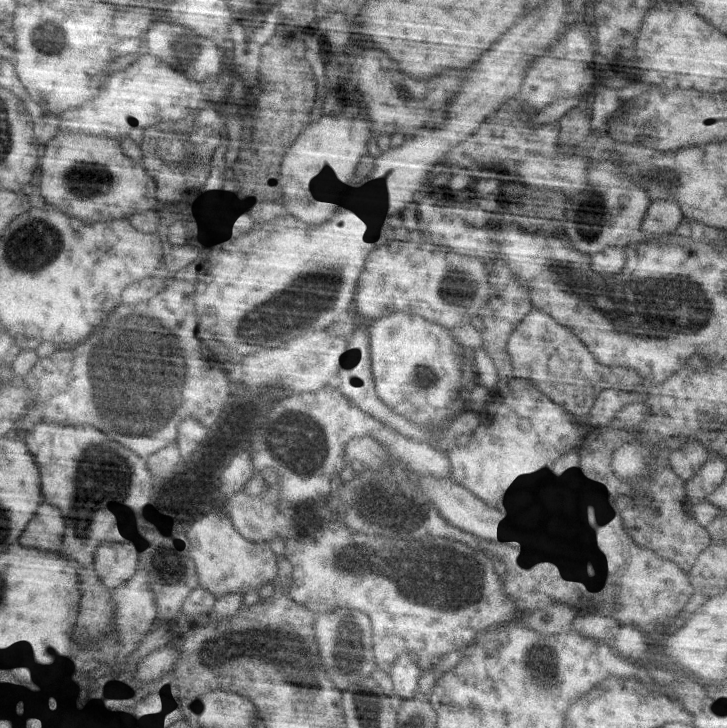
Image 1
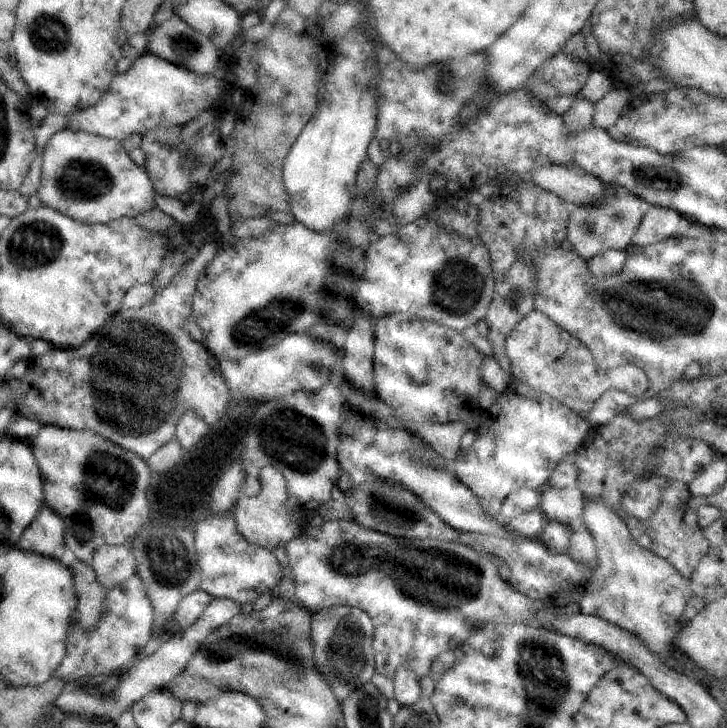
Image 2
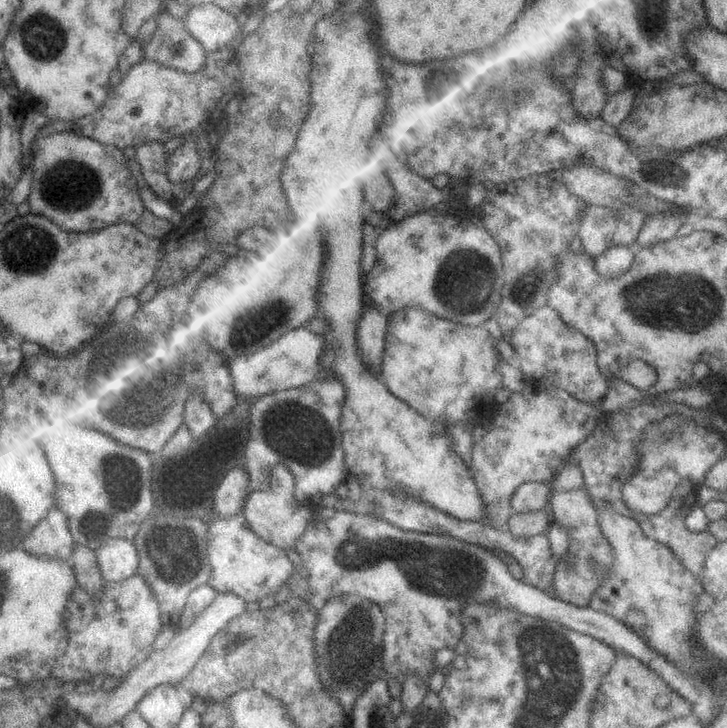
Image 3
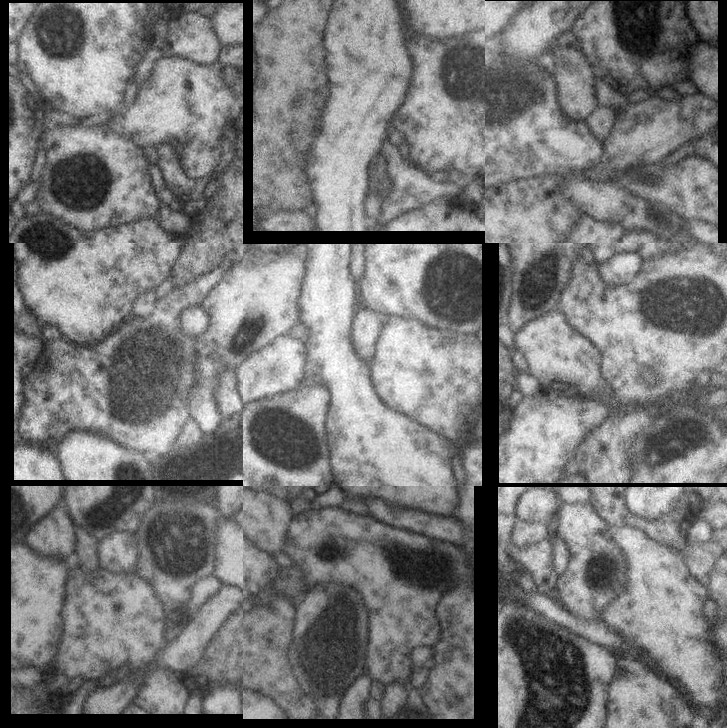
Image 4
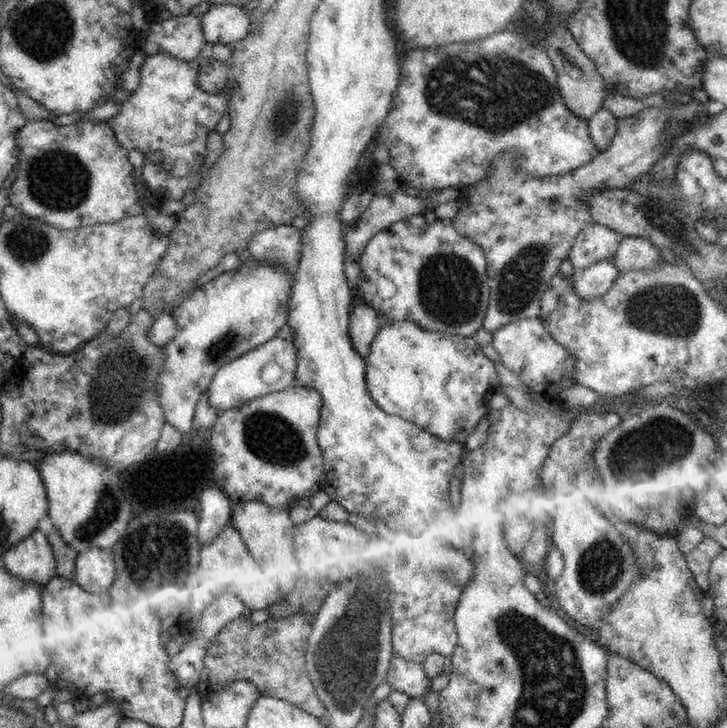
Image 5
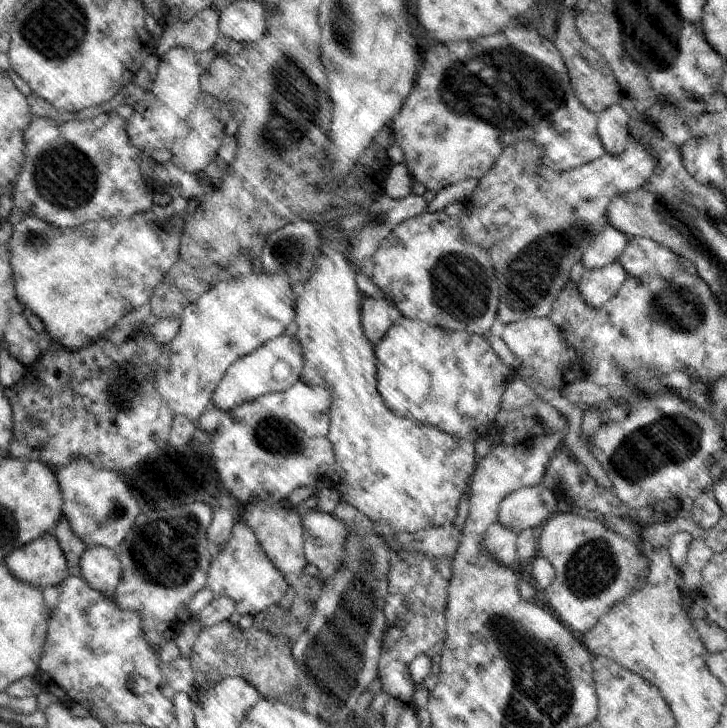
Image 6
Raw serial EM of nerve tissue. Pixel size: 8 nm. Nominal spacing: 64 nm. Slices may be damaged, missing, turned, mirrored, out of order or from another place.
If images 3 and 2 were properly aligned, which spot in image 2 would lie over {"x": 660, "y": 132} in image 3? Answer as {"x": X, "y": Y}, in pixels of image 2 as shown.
{"x": 652, "y": 138}

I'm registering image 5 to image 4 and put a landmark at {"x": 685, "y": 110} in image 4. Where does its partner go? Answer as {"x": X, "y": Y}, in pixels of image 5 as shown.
{"x": 686, "y": 112}

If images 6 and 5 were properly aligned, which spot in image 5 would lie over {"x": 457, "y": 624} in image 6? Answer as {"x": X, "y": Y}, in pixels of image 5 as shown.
{"x": 466, "y": 622}

